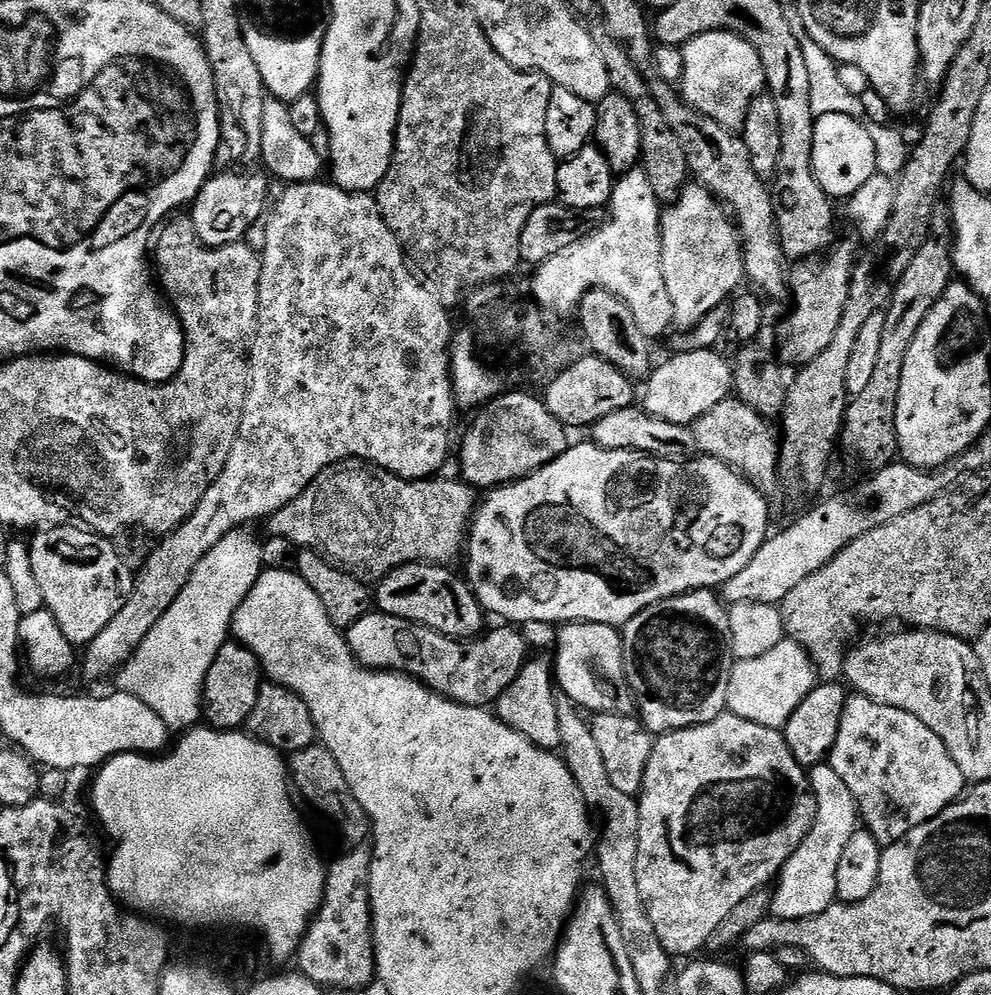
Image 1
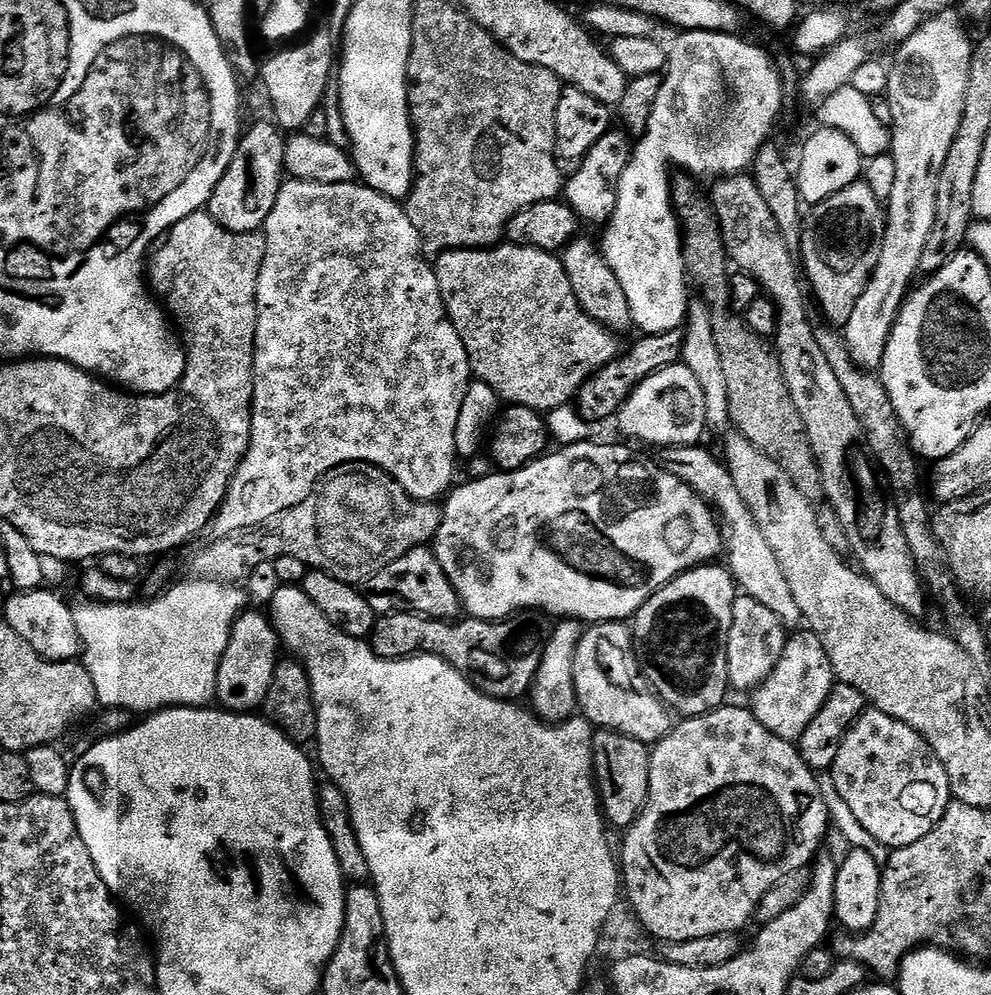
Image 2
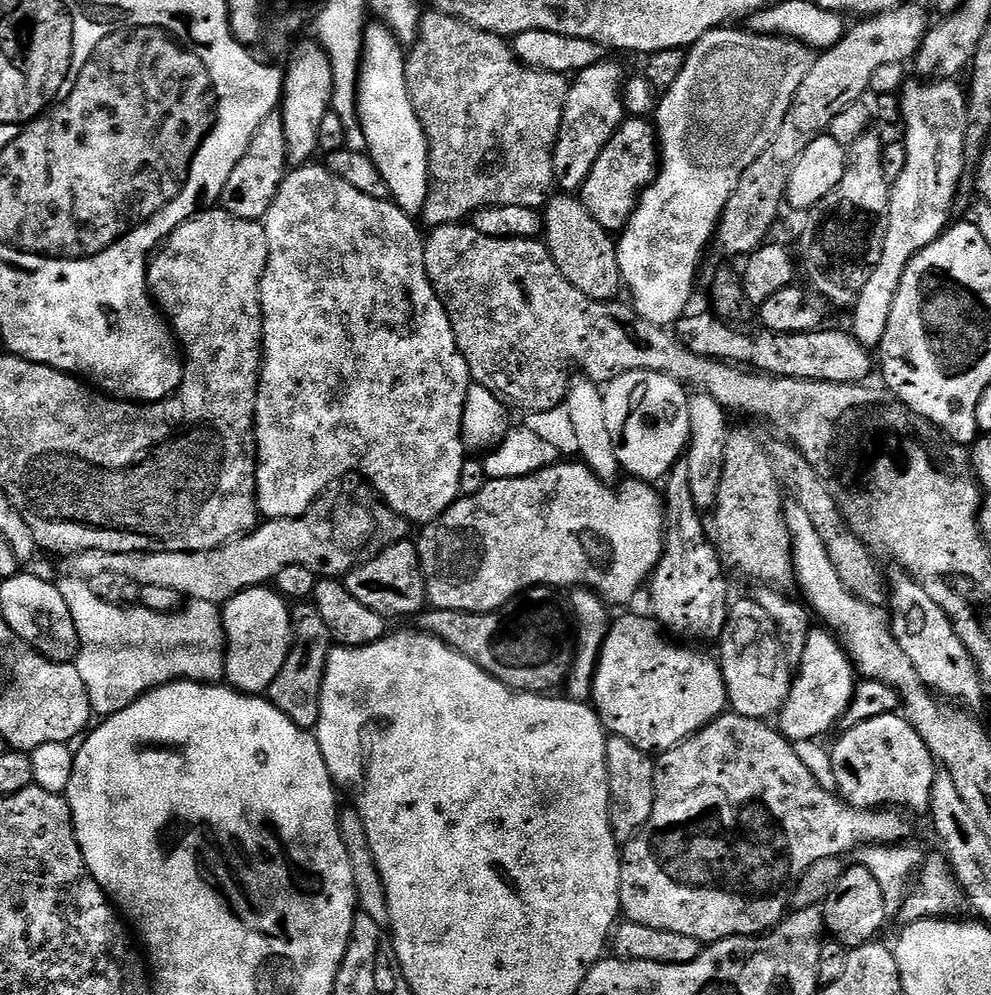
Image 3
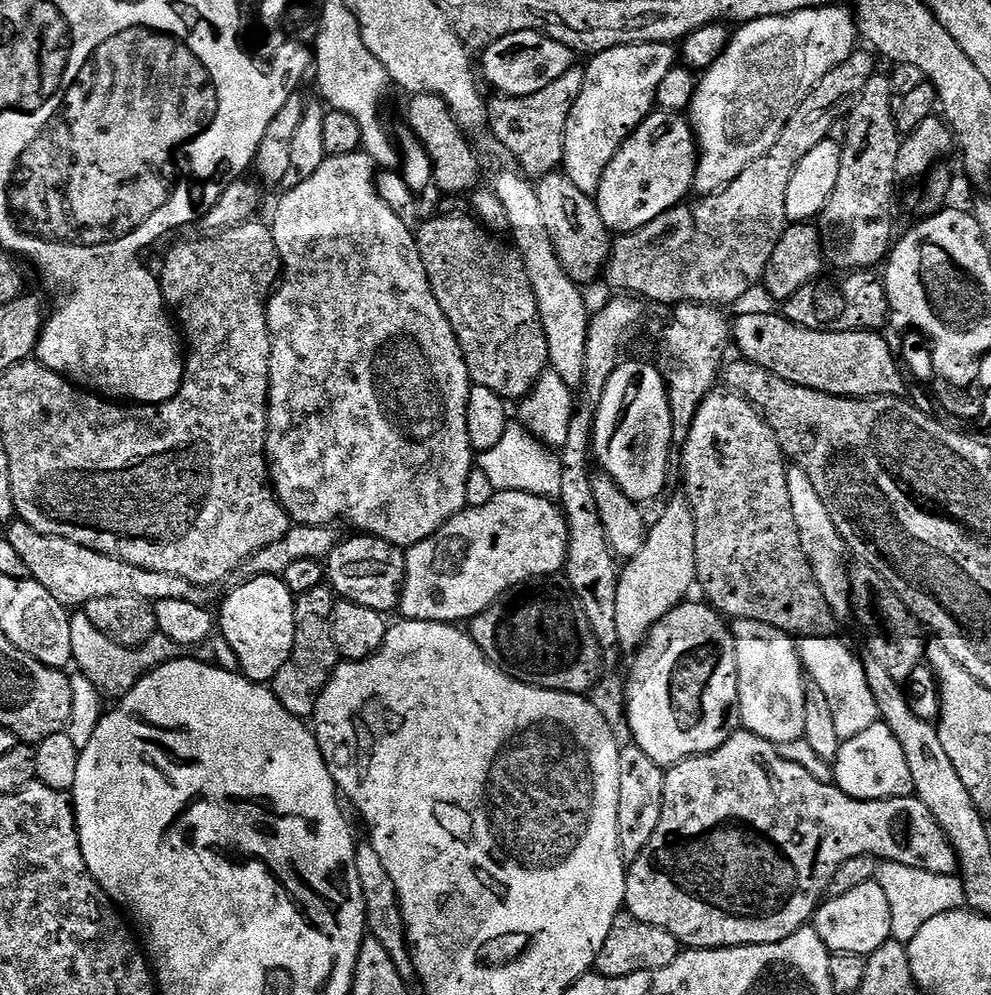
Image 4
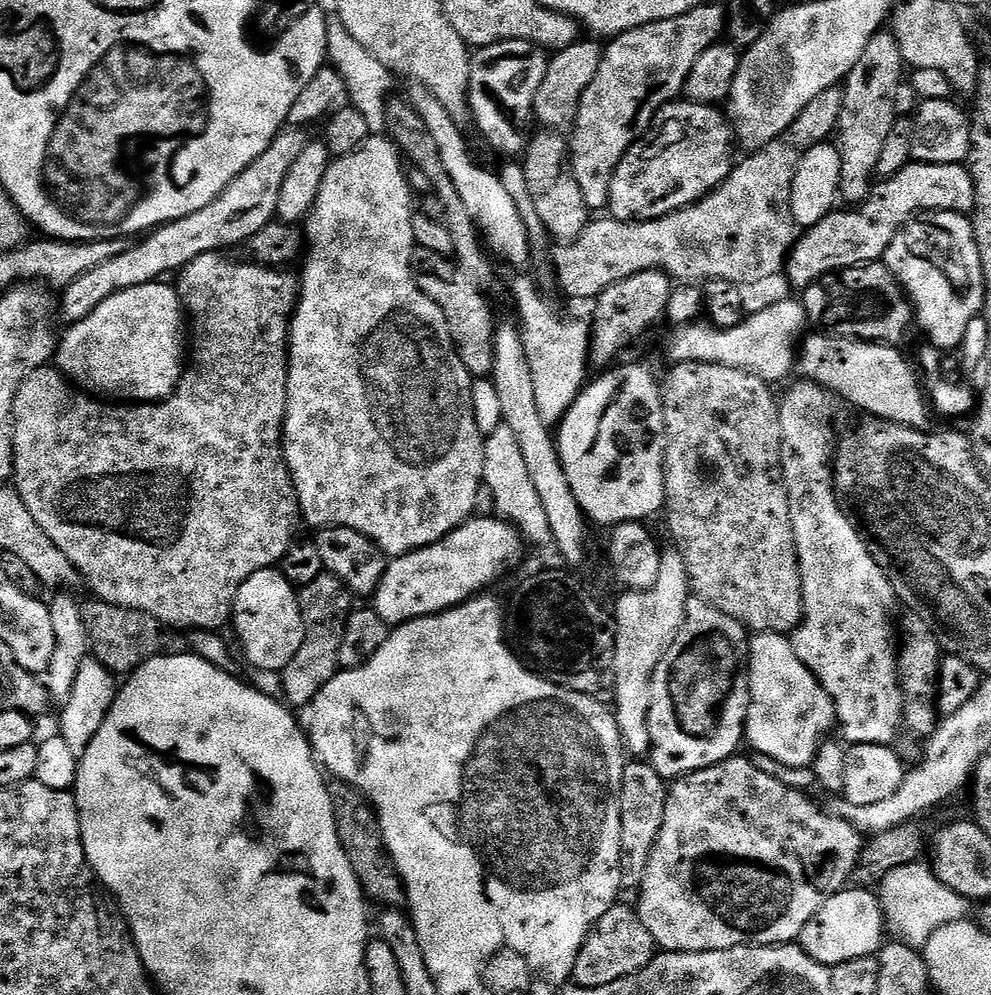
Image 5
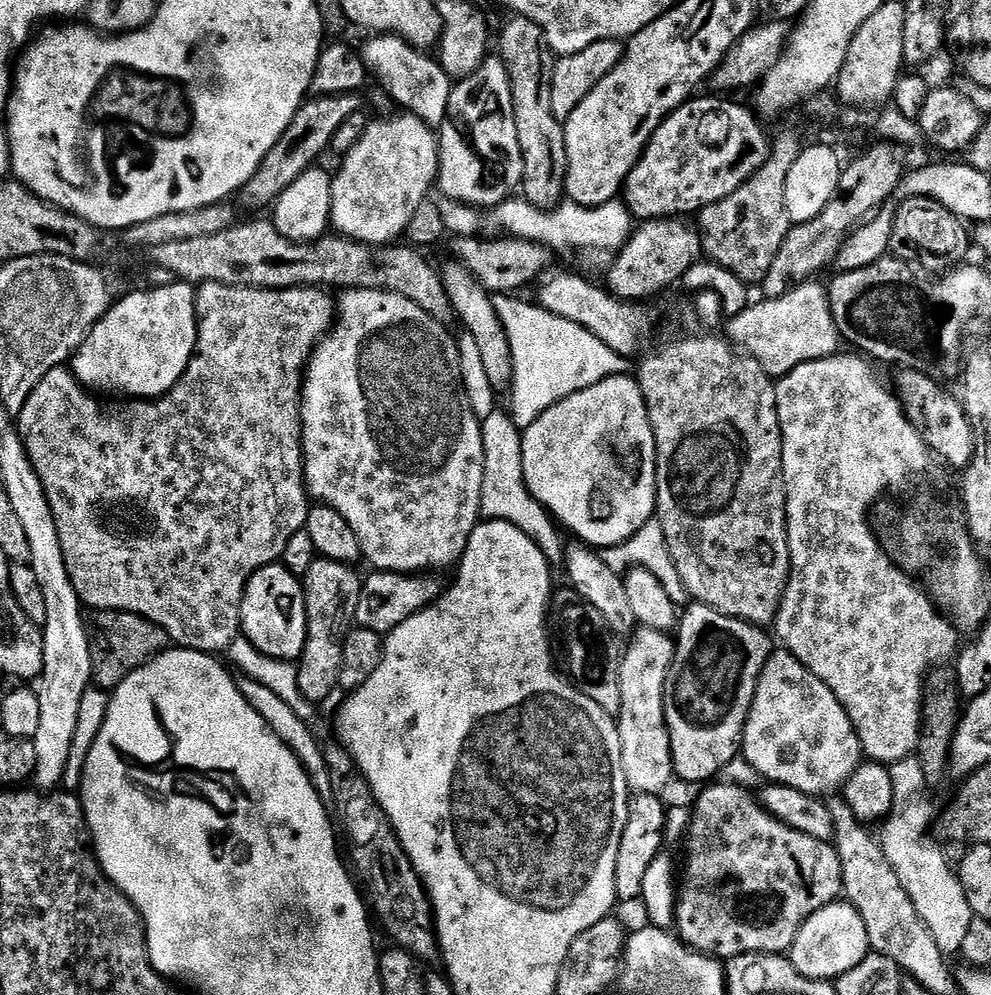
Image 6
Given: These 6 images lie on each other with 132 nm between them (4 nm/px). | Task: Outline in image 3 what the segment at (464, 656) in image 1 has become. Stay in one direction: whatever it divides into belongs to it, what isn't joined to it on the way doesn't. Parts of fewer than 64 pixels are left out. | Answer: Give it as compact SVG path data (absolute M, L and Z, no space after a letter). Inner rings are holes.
M541 586L527 588L515 600L508 601L494 612L459 612L458 610L442 610L429 607L415 617L415 627L430 636L436 636L443 644L449 644L454 651L470 658L486 674L501 680L507 688L518 692L535 692L548 694L556 687L563 685L568 679L568 671L572 668L574 651L574 624L570 619L569 609L560 601L561 593L555 588Z

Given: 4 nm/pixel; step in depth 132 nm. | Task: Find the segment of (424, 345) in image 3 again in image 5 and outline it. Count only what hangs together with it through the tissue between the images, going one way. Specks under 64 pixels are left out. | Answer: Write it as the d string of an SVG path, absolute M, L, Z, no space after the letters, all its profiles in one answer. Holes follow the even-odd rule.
M373 134L366 142L362 142L360 148L354 150L354 154L335 157L328 165L326 178L322 178L322 190L318 190L316 205L302 224L302 235L306 241L306 255L302 260L304 272L299 273L300 298L296 302L288 330L284 457L296 487L303 523L309 524L312 530L352 528L374 541L388 558L405 556L407 552L430 546L473 519L477 511L476 499L480 492L482 496L484 484L485 437L481 436L478 422L474 418L474 377L466 370L450 338L442 310L437 304L430 302L426 294L422 294L416 275L412 272L412 254L416 248L416 235L412 229L413 215L414 193L408 184L406 164L400 149L387 135Z

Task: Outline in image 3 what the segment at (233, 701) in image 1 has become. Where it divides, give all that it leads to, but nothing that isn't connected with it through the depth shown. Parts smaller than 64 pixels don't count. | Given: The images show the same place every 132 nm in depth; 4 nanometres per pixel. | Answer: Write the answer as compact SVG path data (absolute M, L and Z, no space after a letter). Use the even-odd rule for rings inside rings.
M275 587L242 590L223 605L224 680L246 696L267 693L270 682L278 678L292 649L292 614L289 601Z

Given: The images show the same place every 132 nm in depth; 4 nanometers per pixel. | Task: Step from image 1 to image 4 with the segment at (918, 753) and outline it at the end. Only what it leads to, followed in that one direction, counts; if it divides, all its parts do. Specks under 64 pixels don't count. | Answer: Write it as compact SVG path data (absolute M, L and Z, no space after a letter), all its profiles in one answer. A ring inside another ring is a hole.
M877 722L874 726L862 730L862 734L854 734L854 738L841 743L834 765L834 783L850 798L859 800L885 800L911 796L914 793L910 765L906 762L902 742L894 738L890 726L883 722Z

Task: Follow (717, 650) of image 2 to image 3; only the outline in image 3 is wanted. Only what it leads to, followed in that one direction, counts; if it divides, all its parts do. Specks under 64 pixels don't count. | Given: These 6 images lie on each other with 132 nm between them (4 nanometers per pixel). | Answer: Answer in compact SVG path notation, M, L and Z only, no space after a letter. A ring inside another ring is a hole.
M687 459L677 460L668 473L664 486L662 499L666 505L667 528L660 565L650 577L651 615L661 629L673 637L685 636L688 639L685 641L688 642L719 641L728 621L728 580L724 577L724 561L710 539L709 529L708 532L704 529L701 509L697 508L694 494L690 491Z

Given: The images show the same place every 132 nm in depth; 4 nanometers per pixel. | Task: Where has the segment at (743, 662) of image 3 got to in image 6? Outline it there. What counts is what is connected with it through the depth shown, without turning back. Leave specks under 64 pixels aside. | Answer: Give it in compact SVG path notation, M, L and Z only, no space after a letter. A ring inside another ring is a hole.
M786 650L773 651L758 678L754 702L744 727L742 760L743 756L745 762L758 775L765 776L765 781L790 786L794 790L802 790L802 794L817 798L827 797L843 789L844 783L862 763L860 739L842 702L834 698L834 690L830 690L826 682L818 679L810 669L802 666L802 662L798 662L798 658L794 658Z

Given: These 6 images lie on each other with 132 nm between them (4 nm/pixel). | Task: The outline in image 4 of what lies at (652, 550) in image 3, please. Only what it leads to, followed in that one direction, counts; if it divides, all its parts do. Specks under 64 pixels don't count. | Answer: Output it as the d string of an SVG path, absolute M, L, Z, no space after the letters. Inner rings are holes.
M496 492L492 494L485 504L469 506L463 512L459 512L454 518L450 518L437 532L430 534L422 542L418 542L406 552L406 574L404 575L404 589L400 595L399 615L405 620L417 620L418 622L438 622L439 624L455 624L470 622L478 614L482 614L489 606L495 604L514 586L525 584L533 576L555 576L564 567L568 559L568 517L559 503L553 502L547 496L538 494L526 494L525 492Z

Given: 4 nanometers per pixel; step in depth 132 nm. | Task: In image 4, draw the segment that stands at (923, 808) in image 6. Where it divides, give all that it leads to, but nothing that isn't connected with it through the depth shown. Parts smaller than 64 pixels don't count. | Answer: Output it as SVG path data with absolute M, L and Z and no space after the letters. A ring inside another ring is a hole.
M884 862L877 867L875 881L882 886L886 902L890 902L890 926L894 940L912 940L914 934L918 934L918 930L922 930L922 926L930 922L930 918L938 918L938 914L947 912L958 912L965 907L964 881L959 875L947 876L914 870L914 866Z

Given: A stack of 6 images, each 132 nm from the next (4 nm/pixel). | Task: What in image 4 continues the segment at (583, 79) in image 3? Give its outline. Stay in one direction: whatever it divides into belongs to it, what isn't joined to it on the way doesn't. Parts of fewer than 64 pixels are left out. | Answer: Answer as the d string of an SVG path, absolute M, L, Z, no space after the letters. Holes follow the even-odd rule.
M631 44L618 46L614 50L595 53L592 60L584 68L582 94L578 94L578 102L570 110L570 118L566 118L566 142L564 143L564 175L582 190L582 194L595 197L598 182L602 182L602 174L606 174L606 166L610 166L610 158L618 154L618 150L626 142L626 138L656 108L658 86L662 86L662 78L677 67L678 52L670 44Z

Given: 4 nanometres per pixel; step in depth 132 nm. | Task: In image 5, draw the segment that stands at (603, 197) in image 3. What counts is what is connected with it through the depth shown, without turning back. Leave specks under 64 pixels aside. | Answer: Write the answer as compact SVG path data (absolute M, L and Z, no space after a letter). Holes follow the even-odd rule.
M677 98L671 104L662 106L662 110L658 110L656 117L652 119L652 124L647 128L639 140L635 140L630 146L630 150L626 150L626 154L622 158L622 162L618 162L618 170L614 170L614 178L610 178L610 198L608 199L607 211L613 220L653 220L654 218L662 218L666 214L676 212L680 208L686 208L689 204L696 203L703 196L708 196L719 186L728 175L732 173L734 167L734 159L732 160L732 144L734 148L734 133L732 125L725 113L719 107L711 104L695 104L694 101L687 98Z

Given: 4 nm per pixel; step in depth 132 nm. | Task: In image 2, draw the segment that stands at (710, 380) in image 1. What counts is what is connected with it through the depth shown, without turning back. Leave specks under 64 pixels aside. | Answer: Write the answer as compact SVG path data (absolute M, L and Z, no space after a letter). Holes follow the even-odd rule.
M684 363L650 374L632 391L629 400L620 407L618 421L628 436L644 444L657 444L660 450L675 444L700 444L706 433L706 402L698 378Z

